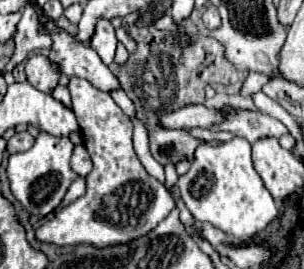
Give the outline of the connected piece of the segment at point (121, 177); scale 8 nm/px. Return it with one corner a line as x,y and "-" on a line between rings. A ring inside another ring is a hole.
71,78
71,108
77,116
83,144
93,160
93,170
85,176
87,194
57,212
57,216
35,230
39,242
55,246
117,246
151,232
175,208
169,190
151,178
139,164
133,150
133,126
115,100
91,86
83,78

